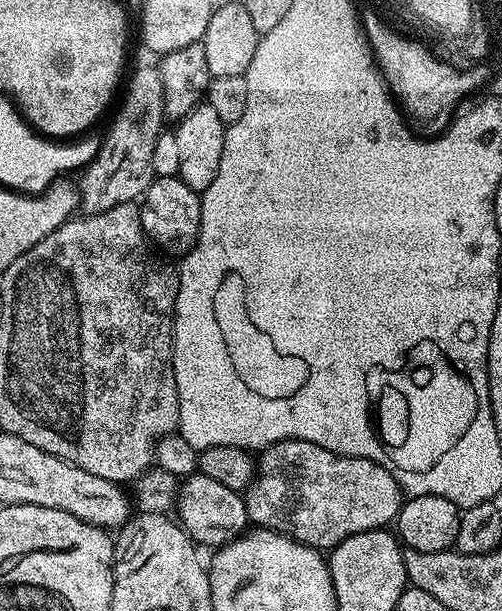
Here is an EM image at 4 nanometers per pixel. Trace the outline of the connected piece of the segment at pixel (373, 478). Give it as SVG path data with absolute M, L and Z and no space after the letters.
M294 440L279 441L259 454L258 468L242 496L248 520L253 526L273 529L321 551L335 549L338 543L350 539L350 535L391 526L400 514L402 504L401 487L386 467L370 459L343 457L334 451L326 451L326 447L318 447L318 443Z

